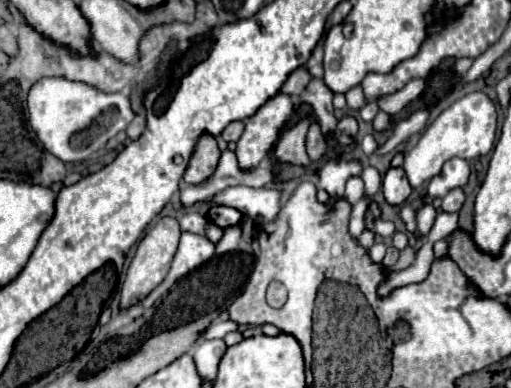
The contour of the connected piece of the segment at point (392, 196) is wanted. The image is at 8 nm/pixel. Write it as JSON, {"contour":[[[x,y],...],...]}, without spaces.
{"contour":[[[392,167],[386,173],[382,189],[384,189],[384,197],[386,197],[388,205],[402,205],[408,199],[408,195],[412,193],[412,187],[410,187],[402,167]]]}

